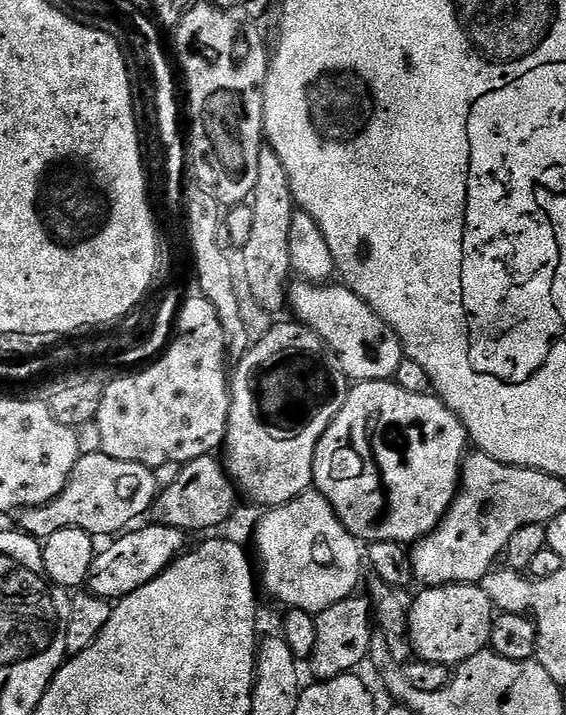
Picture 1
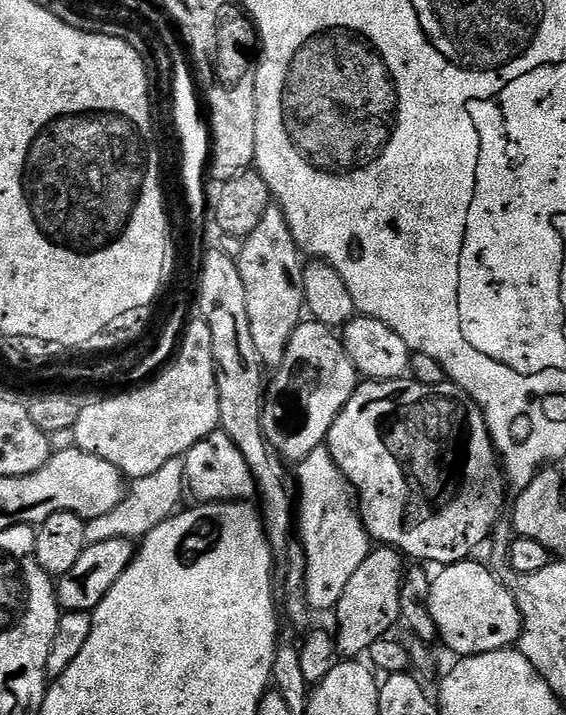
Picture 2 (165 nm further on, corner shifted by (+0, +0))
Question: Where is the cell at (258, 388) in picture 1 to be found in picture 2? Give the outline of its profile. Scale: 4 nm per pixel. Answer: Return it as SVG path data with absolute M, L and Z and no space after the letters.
M302 322L294 330L286 346L286 358L275 365L273 374L266 384L264 394L264 436L268 439L269 449L277 457L288 460L304 460L314 449L321 447L328 439L328 432L358 387L358 373L354 362L344 349L344 341L333 329L325 324Z

